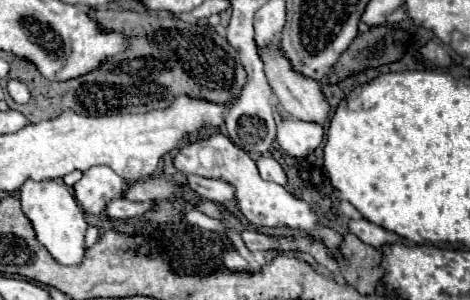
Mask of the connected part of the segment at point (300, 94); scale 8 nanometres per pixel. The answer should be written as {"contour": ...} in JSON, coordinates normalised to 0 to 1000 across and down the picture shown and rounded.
{"contour":[[[587,120],[587,127],[583,127],[570,153],[562,153],[562,160],[549,153],[549,180],[553,180],[557,207],[562,207],[562,247],[566,247],[566,260],[570,260],[570,280],[574,280],[574,293],[579,293],[579,307],[591,320],[600,360],[604,360],[617,387],[626,387],[626,393],[634,393],[634,400],[660,400],[660,407],[689,413],[689,407],[698,400],[698,367],[702,367],[702,353],[698,353],[698,340],[689,333],[685,293],[681,293],[681,280],[677,280],[672,267],[651,260],[651,253],[643,253],[634,233],[621,227],[617,200],[609,193],[609,180],[604,180],[600,160],[596,160],[596,120]]]}

